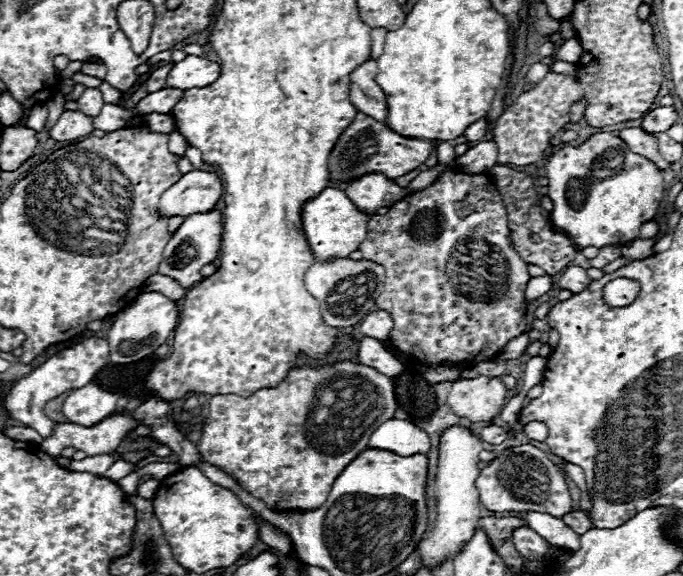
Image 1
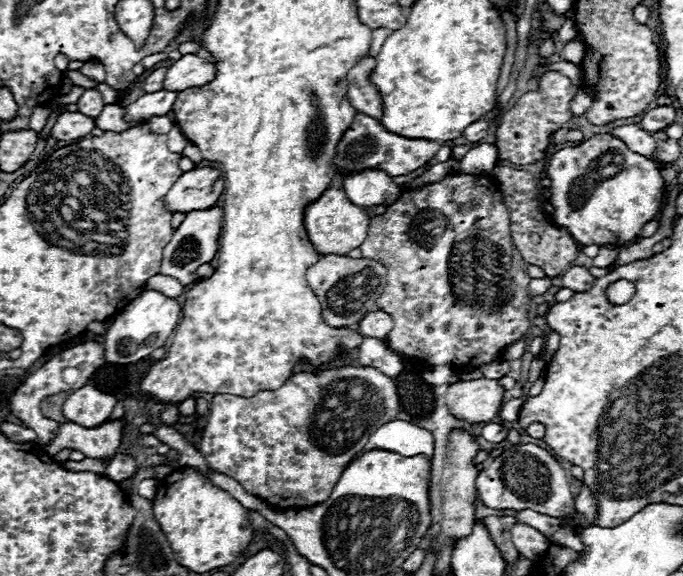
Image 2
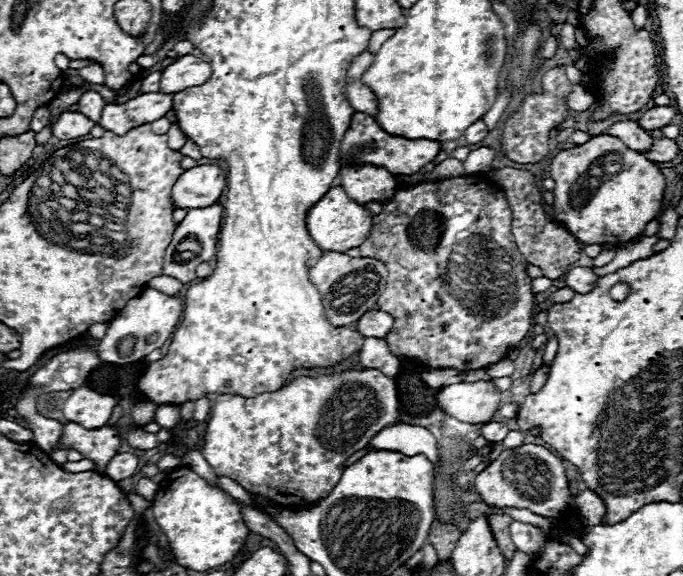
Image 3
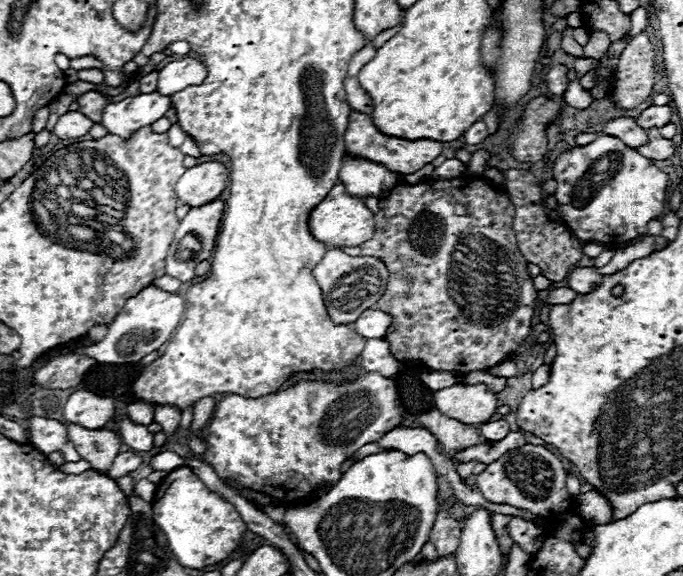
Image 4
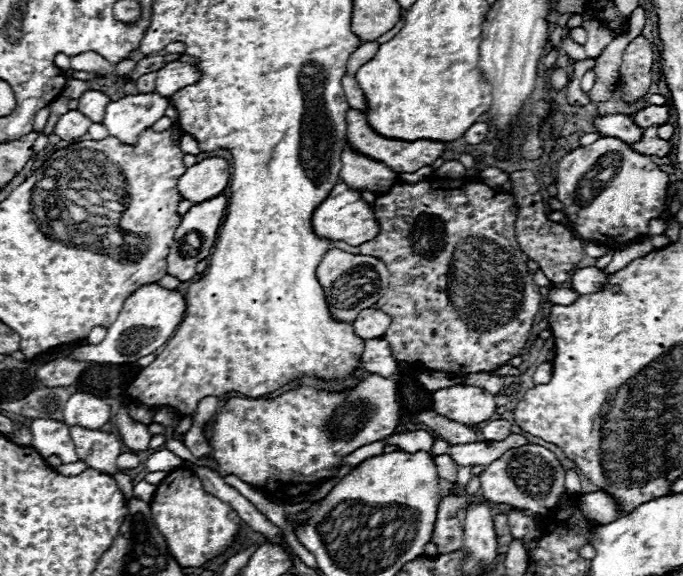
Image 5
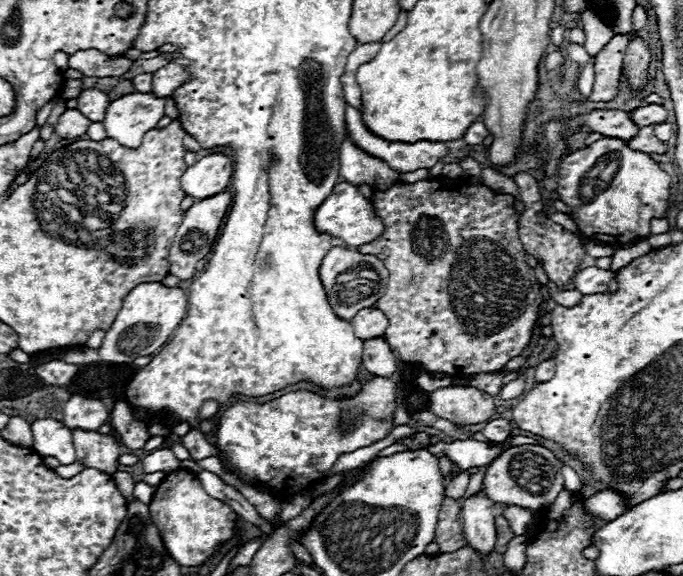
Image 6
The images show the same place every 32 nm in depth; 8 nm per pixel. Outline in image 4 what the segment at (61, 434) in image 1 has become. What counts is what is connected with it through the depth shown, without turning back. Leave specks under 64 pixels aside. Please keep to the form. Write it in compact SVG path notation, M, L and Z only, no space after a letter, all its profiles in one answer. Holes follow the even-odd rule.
M78 424L68 426L68 440L74 444L82 460L88 460L92 468L100 472L108 472L110 464L120 454L118 448L122 446L122 438L114 430L86 430Z

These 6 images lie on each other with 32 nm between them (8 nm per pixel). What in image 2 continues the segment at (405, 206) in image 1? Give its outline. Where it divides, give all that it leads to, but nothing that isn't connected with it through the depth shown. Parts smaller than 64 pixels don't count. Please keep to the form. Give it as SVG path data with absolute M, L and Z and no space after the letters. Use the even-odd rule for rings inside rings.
M448 174L436 184L404 192L384 214L372 216L368 238L360 246L364 258L372 258L388 270L386 288L376 300L394 320L388 346L396 354L412 356L428 366L456 366L470 370L500 358L502 350L522 338L528 328L530 276L526 262L512 244L508 208L486 176Z

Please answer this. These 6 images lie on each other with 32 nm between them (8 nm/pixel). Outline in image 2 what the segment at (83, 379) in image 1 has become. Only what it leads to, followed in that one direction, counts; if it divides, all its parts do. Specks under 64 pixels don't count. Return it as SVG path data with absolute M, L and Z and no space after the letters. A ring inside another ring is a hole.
M88 340L84 344L78 344L74 348L68 348L56 356L52 356L42 368L38 368L36 372L32 372L30 376L26 376L26 380L20 382L20 386L14 390L10 402L8 402L8 408L10 412L20 418L28 428L36 430L38 438L40 438L40 444L44 446L46 442L50 442L54 438L54 430L58 430L58 422L56 420L48 420L42 412L40 412L40 404L46 396L54 396L54 394L60 394L60 392L66 392L66 390L72 390L72 388L82 388L84 384L88 384L90 376L106 364L106 358L104 358L104 342L98 342L98 340Z

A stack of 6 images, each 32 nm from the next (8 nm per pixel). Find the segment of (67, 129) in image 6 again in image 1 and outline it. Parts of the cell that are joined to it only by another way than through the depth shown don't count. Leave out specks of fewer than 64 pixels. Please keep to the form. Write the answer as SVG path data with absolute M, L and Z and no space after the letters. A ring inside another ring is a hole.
M66 110L58 122L50 128L48 136L56 142L66 142L66 140L76 140L80 136L88 136L92 132L92 118L78 112L78 110Z

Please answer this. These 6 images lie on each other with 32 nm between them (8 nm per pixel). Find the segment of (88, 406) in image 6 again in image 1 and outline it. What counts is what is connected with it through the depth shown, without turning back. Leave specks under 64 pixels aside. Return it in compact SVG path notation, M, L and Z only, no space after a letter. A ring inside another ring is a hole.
M86 384L82 388L72 390L72 394L64 400L62 412L72 424L94 426L114 412L116 400L116 394L102 390L98 384Z

